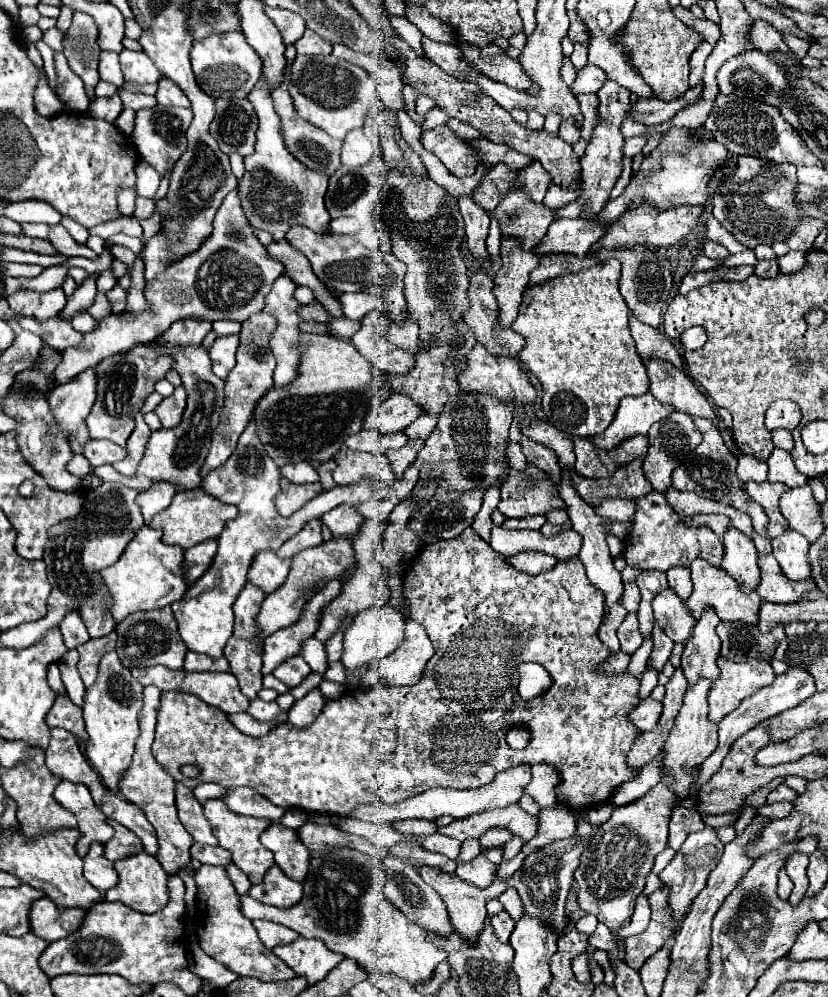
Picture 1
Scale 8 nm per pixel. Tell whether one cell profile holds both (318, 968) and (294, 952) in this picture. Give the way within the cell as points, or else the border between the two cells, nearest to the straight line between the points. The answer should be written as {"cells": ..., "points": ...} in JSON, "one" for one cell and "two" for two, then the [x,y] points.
{"cells":"one","points":[[314,972],[309,952],[299,945]]}

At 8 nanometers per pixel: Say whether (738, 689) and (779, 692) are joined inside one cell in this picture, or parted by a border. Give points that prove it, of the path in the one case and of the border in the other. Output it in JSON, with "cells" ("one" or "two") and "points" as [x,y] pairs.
{"cells":"two","points":[[718,726],[747,697],[755,694],[759,689],[771,686],[773,683]]}

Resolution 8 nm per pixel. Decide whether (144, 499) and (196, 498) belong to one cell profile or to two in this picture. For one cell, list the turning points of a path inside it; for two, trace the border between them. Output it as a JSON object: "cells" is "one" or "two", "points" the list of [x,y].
{"cells":"two","points":[[149,526],[151,519],[156,514],[159,514],[159,511],[169,507],[175,493],[177,493],[177,489]]}

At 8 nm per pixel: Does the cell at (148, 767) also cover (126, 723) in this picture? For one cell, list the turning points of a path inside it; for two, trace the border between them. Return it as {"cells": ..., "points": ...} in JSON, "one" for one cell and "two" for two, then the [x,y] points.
{"cells":"two","points":[[119,794],[119,781],[122,779],[122,774],[127,772],[131,766],[135,741],[139,738],[138,716],[143,706],[144,686]]}

